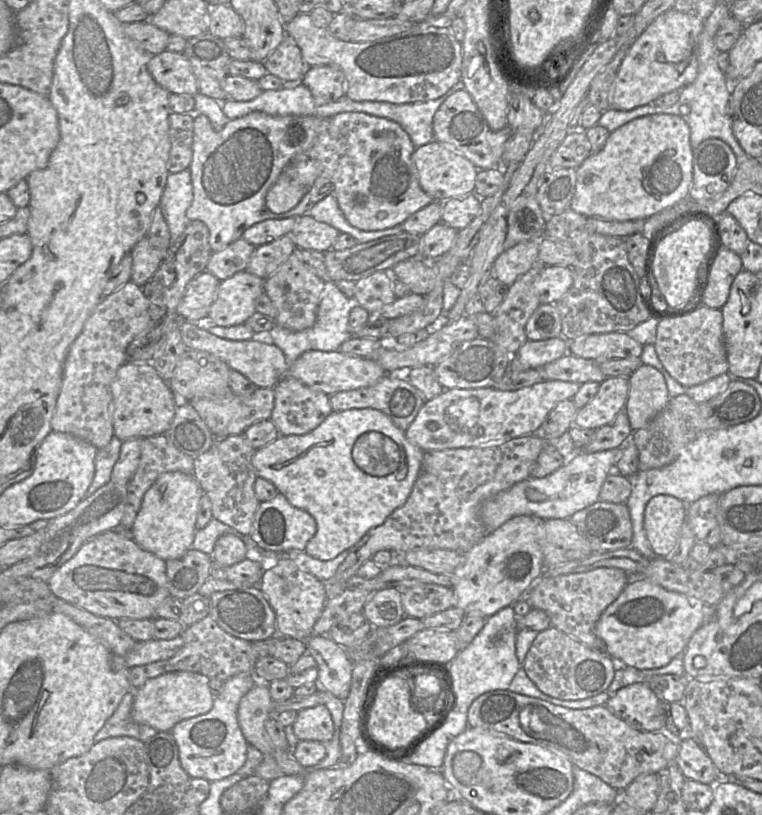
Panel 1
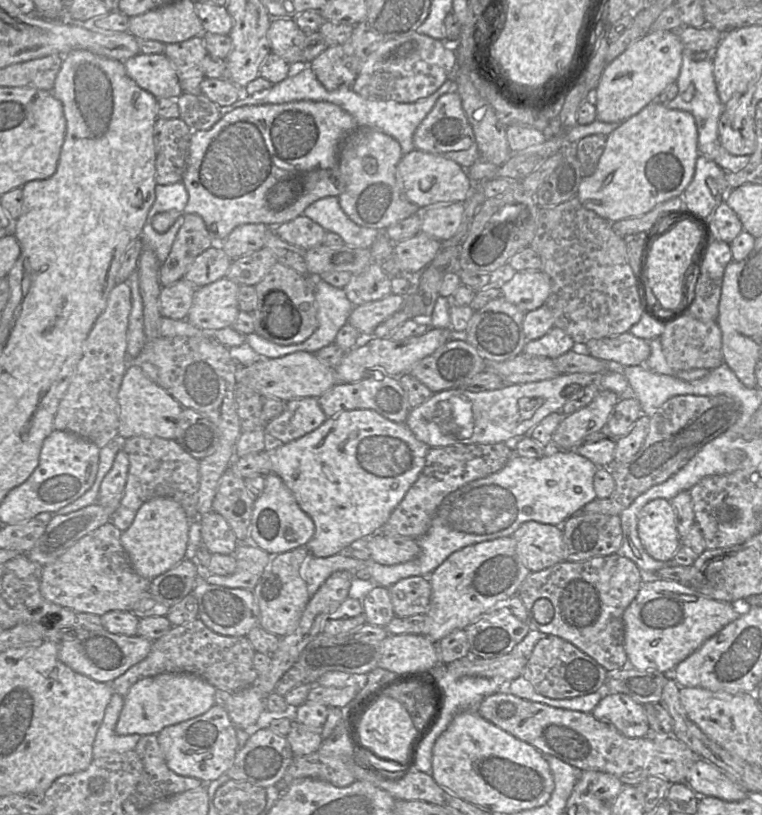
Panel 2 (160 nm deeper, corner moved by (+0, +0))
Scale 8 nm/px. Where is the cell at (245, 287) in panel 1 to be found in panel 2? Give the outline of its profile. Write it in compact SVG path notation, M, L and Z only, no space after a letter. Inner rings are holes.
M224 277L196 288L186 320L203 330L231 327L240 312L239 287L240 285Z

